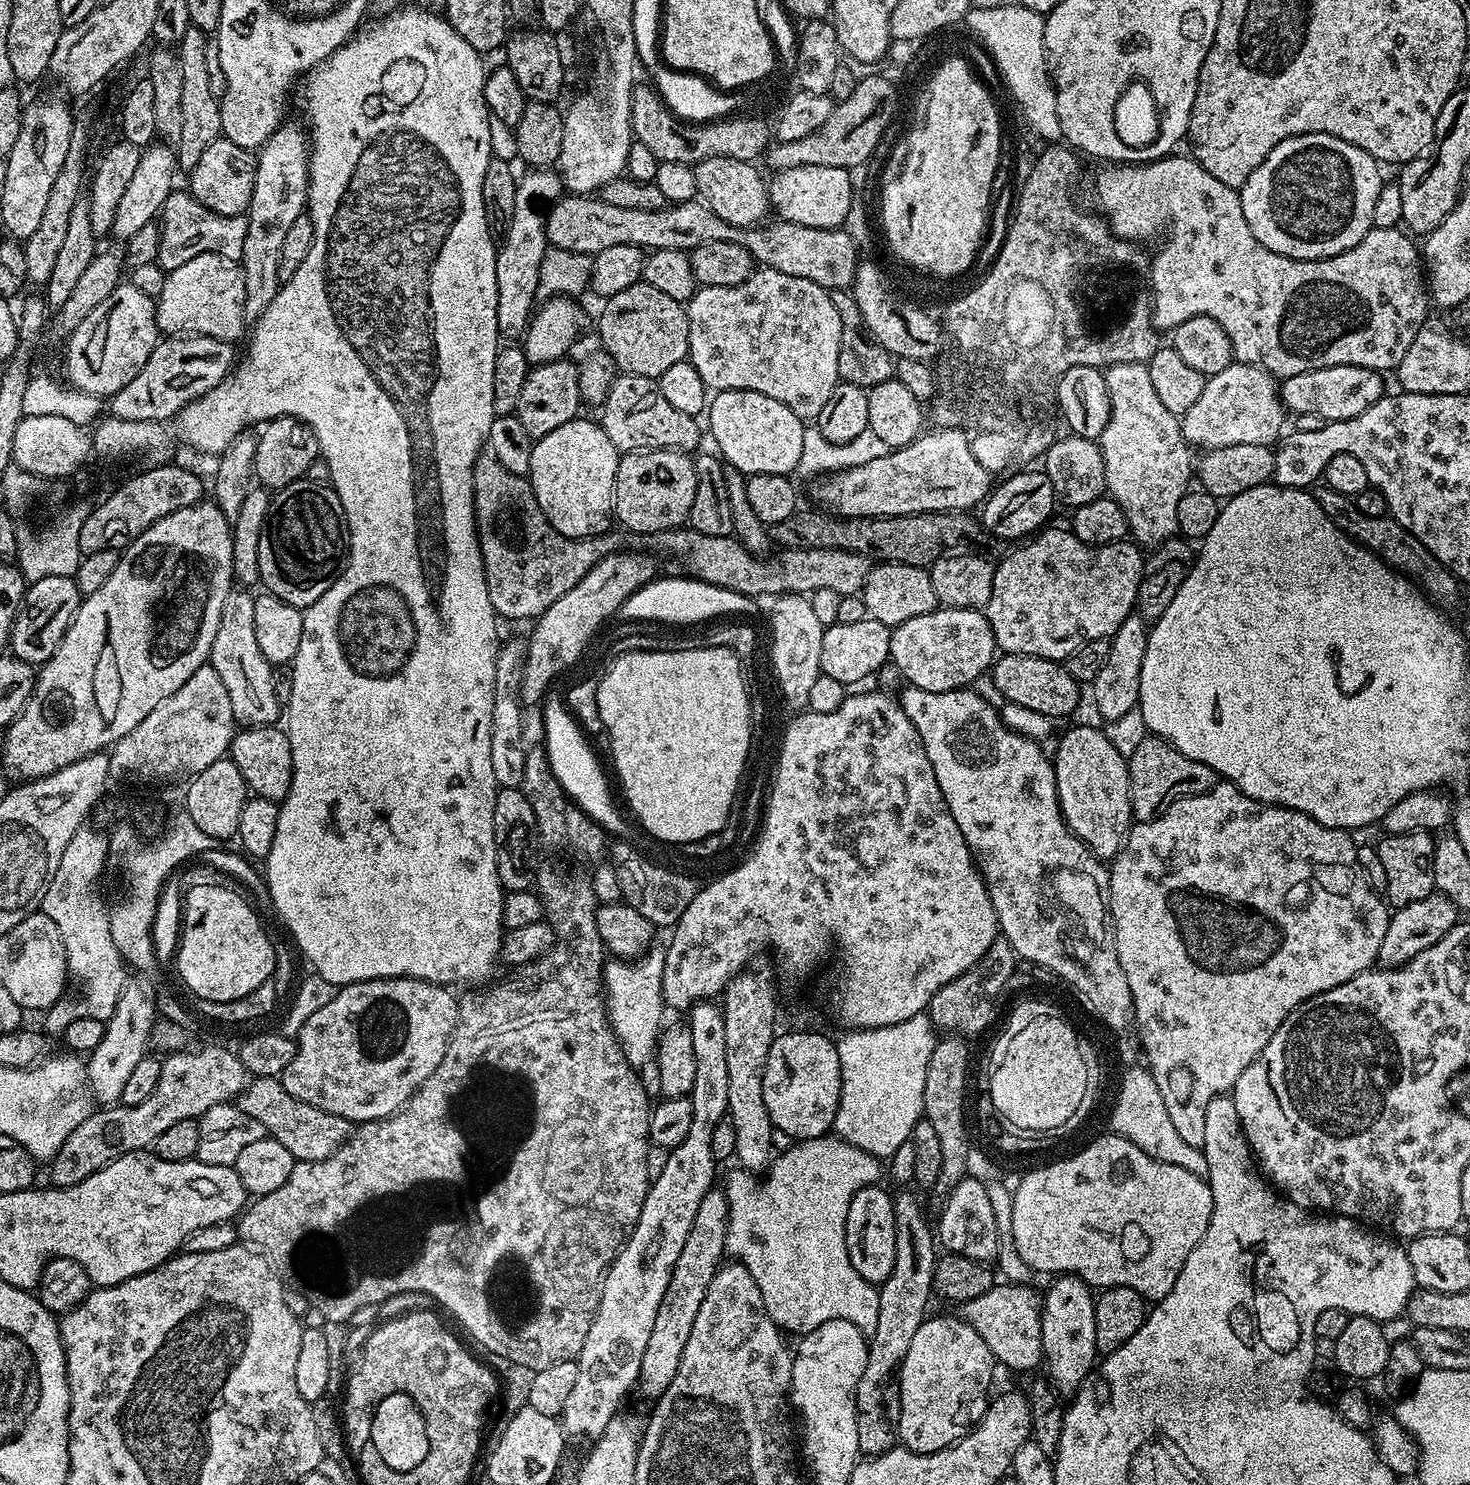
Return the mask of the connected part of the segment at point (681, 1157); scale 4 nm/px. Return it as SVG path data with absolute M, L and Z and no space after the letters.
M712 1002L693 1004L687 1013L689 1016L686 1017L686 1023L690 1030L690 1039L694 1041L694 1062L698 1062L690 1097L694 1119L690 1121L690 1131L687 1132L686 1139L665 1155L662 1170L648 1185L646 1202L642 1202L642 1214L638 1214L634 1230L628 1235L628 1241L620 1247L620 1253L613 1258L612 1265L604 1273L598 1310L590 1322L590 1331L586 1333L586 1342L582 1342L580 1355L575 1359L578 1379L574 1381L574 1391L567 1398L562 1413L564 1431L569 1437L600 1436L602 1430L606 1430L609 1422L621 1411L620 1403L623 1402L624 1395L631 1388L633 1391L637 1387L642 1354L646 1354L646 1342L650 1342L650 1330L654 1330L658 1305L662 1302L662 1294L666 1294L670 1274L674 1274L674 1262L678 1262L678 1254L682 1254L682 1246L686 1243L686 1234L690 1234L690 1226L694 1226L694 1214L698 1214L698 1205L717 1183L718 1161L714 1158L714 1150L710 1150L710 1141L714 1135L714 1126L718 1126L718 1122L722 1122L728 1115L730 1077L726 1071L724 1013L714 1005Z

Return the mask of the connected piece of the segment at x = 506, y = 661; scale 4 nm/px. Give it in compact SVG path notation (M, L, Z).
M523 639L512 640L496 653L496 697L494 698L494 714L490 730L490 763L494 770L494 778L500 788L518 788L524 783L526 774L526 754L528 748L524 744L524 712L518 695L518 677L526 655L526 644Z

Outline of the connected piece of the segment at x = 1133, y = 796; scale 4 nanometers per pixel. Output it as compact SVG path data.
M1151 734L1144 739L1138 746L1138 750L1134 750L1134 754L1127 757L1128 762L1128 781L1130 782L1130 802L1132 803L1132 814L1137 821L1152 820L1155 816L1159 816L1169 804L1176 800L1181 800L1187 796L1197 796L1203 792L1209 792L1216 783L1218 777L1214 769L1206 766L1202 762L1194 762L1194 758L1186 758L1186 754L1182 754L1172 744L1167 744L1158 736Z

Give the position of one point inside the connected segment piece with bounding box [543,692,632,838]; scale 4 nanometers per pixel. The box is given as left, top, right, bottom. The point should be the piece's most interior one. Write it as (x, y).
(575, 764)

